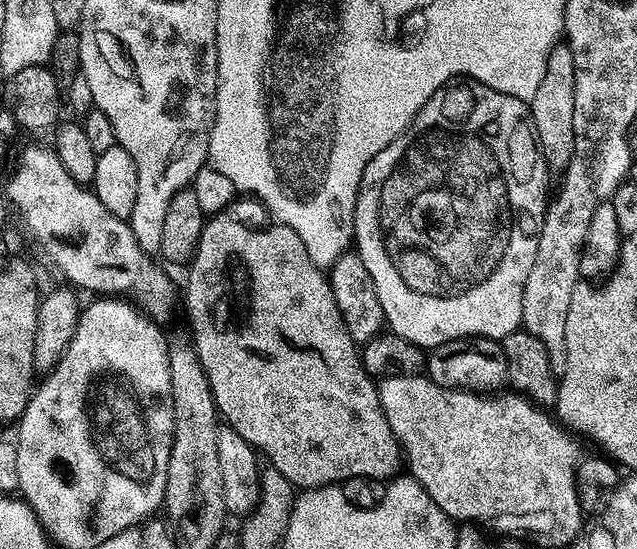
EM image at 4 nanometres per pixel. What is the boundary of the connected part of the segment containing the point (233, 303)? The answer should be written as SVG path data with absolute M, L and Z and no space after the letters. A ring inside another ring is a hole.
M221 213L205 222L202 237L198 237L196 251L192 254L192 262L186 267L188 284L184 287L184 311L188 314L190 338L202 361L202 369L206 369L206 377L210 381L210 389L214 393L216 409L221 420L265 460L271 462L274 469L292 483L293 488L330 487L341 485L350 478L391 480L402 467L400 443L386 421L377 384L372 376L366 373L364 362L360 360L358 345L350 337L346 321L342 321L342 313L338 313L338 301L334 301L327 274L321 267L314 265L314 261L310 261L310 253L306 253L306 245L302 237L294 233L294 229L283 225L271 225L272 227L266 228L265 231L255 231L254 228L247 227L230 216L231 214ZM288 303L296 303L296 335L312 335L312 339L320 335L320 343L308 343L308 363L312 363L312 367L304 367L304 359L300 359L300 363L292 363L292 359L288 359L288 335L292 335L292 331L288 331Z

